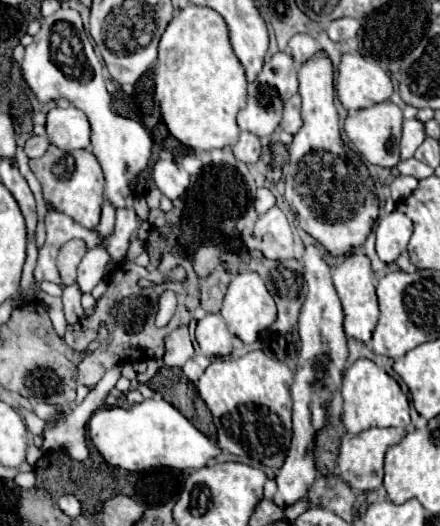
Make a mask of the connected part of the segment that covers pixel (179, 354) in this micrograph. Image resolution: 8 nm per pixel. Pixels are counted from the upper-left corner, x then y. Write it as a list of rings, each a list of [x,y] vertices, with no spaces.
[[[178,327],[166,337],[164,363],[168,367],[182,367],[194,355],[192,341],[188,337],[188,327]]]

